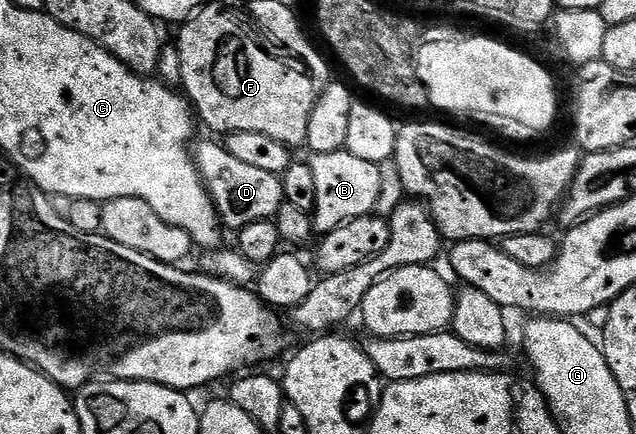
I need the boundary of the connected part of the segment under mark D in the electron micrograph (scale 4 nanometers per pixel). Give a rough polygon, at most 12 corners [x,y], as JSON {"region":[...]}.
{"region":[[223,143],[194,148],[225,229],[271,220],[283,179],[234,158]]}

